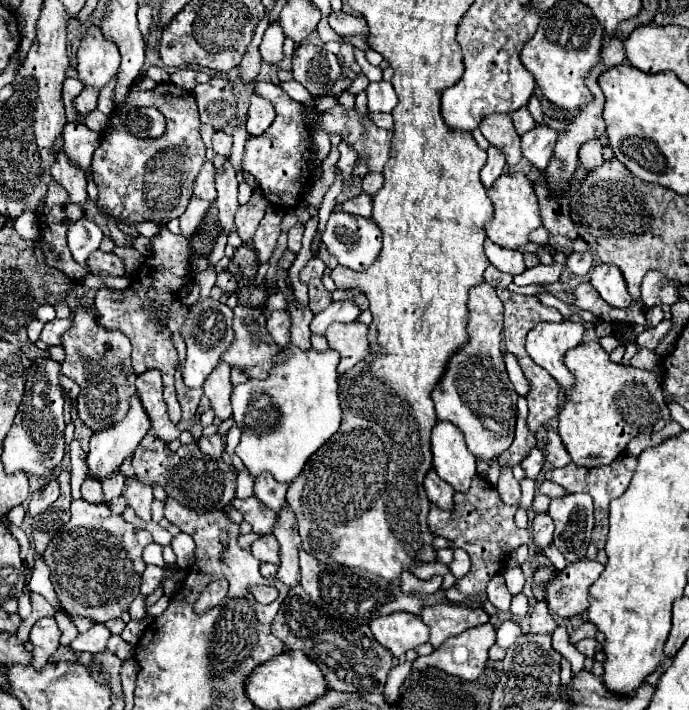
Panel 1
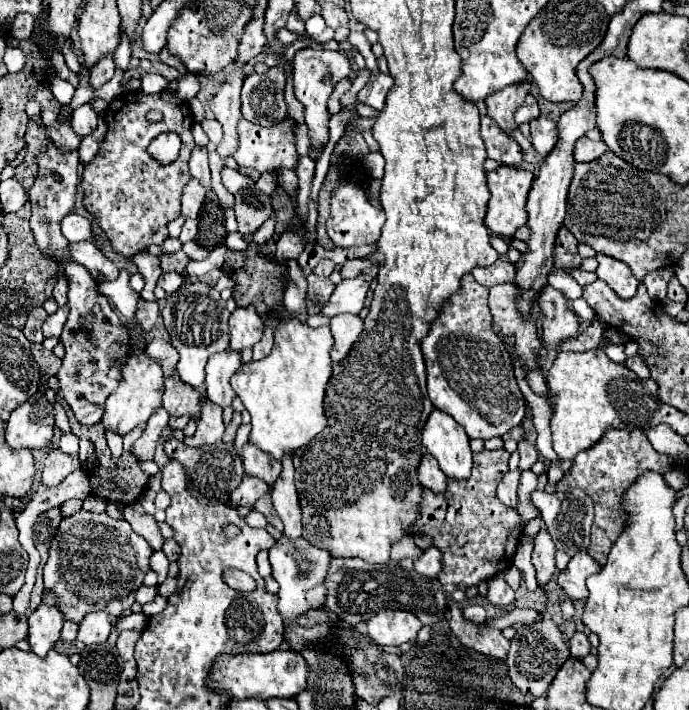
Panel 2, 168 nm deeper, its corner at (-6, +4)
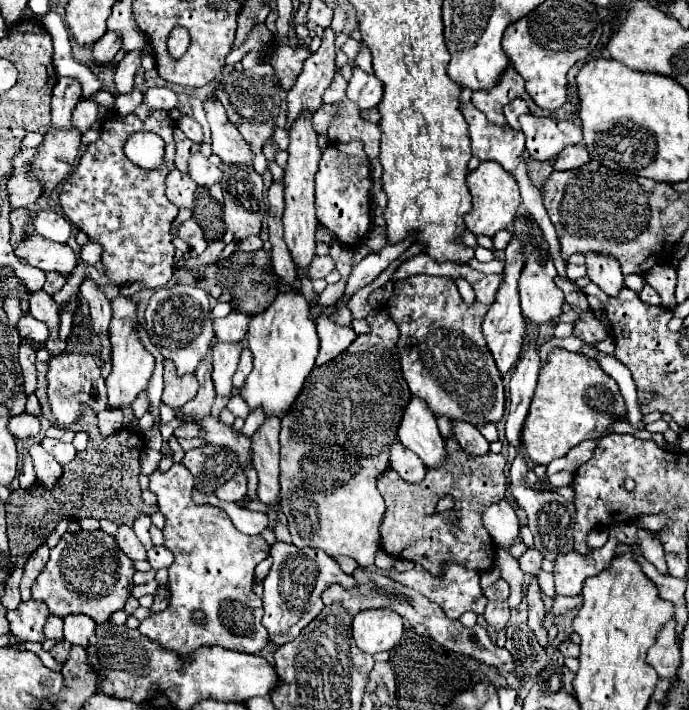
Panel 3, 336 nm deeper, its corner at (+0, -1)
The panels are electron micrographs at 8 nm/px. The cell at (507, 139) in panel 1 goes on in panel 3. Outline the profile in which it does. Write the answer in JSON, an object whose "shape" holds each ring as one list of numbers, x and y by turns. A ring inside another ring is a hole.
{"shape":[[508,65,508,71,502,73,500,81,492,89,480,89,472,93,472,105,480,109,488,121,496,125,504,125,506,119,502,115,502,107,508,105,512,99,520,97,524,93,524,79,516,73,512,65]]}

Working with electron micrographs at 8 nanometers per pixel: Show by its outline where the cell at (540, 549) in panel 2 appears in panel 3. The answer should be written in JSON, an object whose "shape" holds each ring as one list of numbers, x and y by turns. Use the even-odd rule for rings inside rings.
{"shape":[[534,579,526,591,526,601,528,601,528,627,534,631,538,643,542,647,548,647,548,633,544,629,544,603,540,599,540,587,538,581]]}

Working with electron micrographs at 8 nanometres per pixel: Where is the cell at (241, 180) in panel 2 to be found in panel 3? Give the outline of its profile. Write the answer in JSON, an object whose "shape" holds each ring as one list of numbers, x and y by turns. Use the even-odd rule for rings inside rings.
{"shape":[[194,153,190,157,190,177,204,187,210,187,220,181,220,169,212,165,202,153]]}

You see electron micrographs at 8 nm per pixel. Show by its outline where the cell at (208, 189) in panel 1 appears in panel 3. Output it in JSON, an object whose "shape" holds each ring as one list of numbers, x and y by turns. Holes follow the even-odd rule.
{"shape":[[178,127,174,129,174,141,176,141,176,159,174,159,174,163,182,173,188,173,188,157,200,149,200,143,190,141]]}

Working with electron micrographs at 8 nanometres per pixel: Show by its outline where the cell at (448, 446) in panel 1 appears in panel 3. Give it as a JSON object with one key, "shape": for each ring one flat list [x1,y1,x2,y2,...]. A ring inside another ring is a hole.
{"shape":[[412,397,412,401,408,401,404,407,398,439,404,443,404,447,414,451,424,461,424,465,440,465,448,459,436,417,428,405,420,401,420,397]]}

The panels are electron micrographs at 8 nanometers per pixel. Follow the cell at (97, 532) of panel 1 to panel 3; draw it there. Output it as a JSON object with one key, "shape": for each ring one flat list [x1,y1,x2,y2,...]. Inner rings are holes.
{"shape":[[80,531,78,535,66,533,60,543,50,551,50,559,44,571,32,585,32,597,48,605,50,613,66,617,70,613,82,613,96,623,108,621,118,609,124,609,126,599,132,593,132,561,120,553,114,537,98,531]]}

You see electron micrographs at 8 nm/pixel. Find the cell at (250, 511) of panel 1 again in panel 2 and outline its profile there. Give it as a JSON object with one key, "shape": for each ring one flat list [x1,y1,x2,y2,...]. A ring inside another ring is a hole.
{"shape":[[246,476,242,480,242,484,232,492,230,500,232,500,234,506,250,506,250,508,254,508,256,500,262,498,264,494,268,494,268,492,270,492,270,488,268,488,268,484,264,480]]}

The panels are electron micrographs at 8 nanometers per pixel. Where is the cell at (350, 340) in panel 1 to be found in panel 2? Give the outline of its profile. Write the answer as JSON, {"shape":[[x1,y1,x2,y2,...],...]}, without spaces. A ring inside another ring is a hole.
{"shape":[[338,314,330,320,330,330,334,334,334,348,330,350,330,356,334,362,342,362,360,332,364,330,364,320,358,314]]}

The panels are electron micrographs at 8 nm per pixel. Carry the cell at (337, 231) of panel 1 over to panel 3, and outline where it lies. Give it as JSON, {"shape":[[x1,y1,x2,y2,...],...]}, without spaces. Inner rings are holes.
{"shape":[[362,141,330,143,322,151,316,183,316,219,344,245,358,245,370,229,370,189,372,175]]}

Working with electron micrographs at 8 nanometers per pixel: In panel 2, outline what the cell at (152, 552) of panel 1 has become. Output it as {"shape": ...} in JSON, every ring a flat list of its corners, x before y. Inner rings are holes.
{"shape":[[156,550,156,552,150,556,150,568,158,574,158,586,166,580,168,566,170,566,170,560,166,558,166,554,164,554,162,550]]}

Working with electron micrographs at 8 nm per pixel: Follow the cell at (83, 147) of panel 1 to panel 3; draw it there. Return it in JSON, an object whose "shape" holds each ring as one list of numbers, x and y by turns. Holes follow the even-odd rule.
{"shape":[[82,99,82,101,76,105,76,109,72,111,72,125,74,125,80,133,84,133,84,131,88,131,90,127,94,127,96,121,98,121,98,105,96,105,96,101,92,101,92,99]]}

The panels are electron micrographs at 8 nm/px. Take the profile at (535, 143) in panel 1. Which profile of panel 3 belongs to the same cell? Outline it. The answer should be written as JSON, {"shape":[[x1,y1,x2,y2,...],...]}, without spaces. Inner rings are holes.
{"shape":[[522,115,522,133,526,135,526,149,532,159,548,161,554,159,564,147,582,143,582,131,572,121,544,119,534,115]]}

